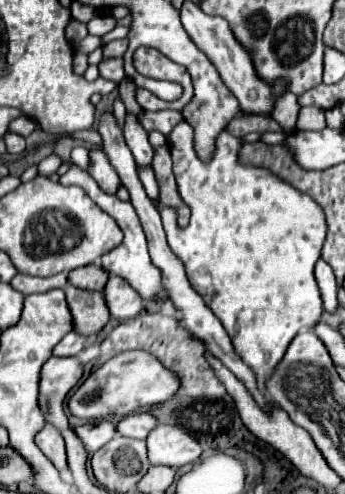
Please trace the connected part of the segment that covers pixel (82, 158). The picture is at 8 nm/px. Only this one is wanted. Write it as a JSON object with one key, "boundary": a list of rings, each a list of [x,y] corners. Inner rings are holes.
{"boundary":[[[83,146],[73,148],[73,152],[71,152],[71,162],[77,164],[81,170],[89,170],[89,168],[91,168],[91,156],[89,156],[89,150],[83,148]]]}

